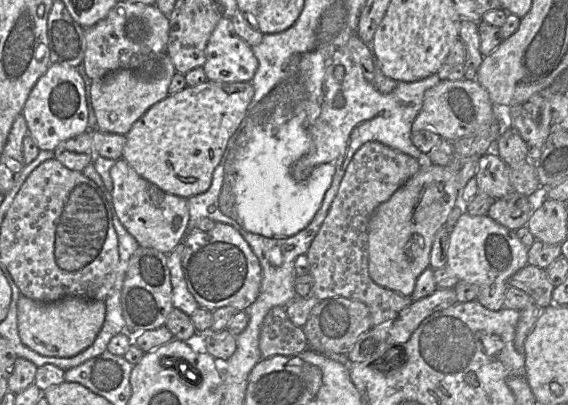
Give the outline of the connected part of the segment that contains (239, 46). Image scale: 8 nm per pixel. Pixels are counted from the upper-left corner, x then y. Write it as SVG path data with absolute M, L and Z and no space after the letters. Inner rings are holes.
M223 16L206 47L203 66L207 79L216 82L252 82L258 60L234 29L230 17Z

